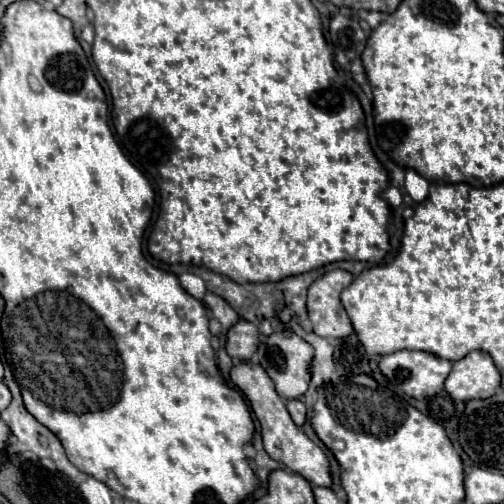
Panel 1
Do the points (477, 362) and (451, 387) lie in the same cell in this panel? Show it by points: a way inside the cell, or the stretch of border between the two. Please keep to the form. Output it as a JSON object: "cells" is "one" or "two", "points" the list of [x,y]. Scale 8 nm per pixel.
{"cells":"one","points":[[467,372]]}

